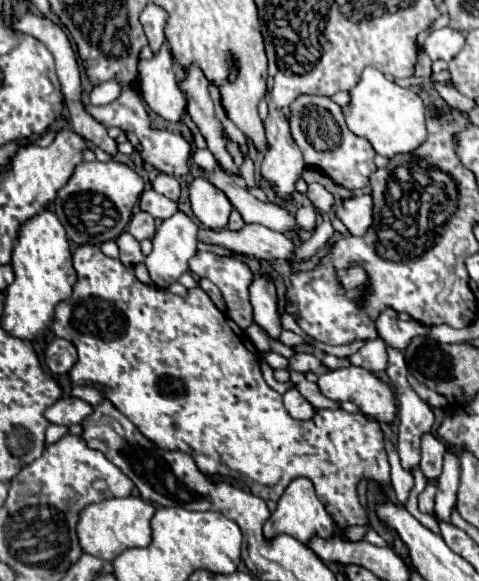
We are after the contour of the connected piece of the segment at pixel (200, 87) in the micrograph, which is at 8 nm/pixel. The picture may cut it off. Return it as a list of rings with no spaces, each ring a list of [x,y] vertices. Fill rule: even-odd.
[[[191,66],[185,74],[185,80],[179,84],[187,98],[187,112],[195,126],[199,128],[201,136],[207,142],[207,148],[213,152],[219,166],[223,166],[231,174],[241,174],[239,166],[233,162],[231,154],[227,152],[227,136],[223,132],[223,124],[215,116],[213,98],[209,94],[209,82],[197,66]]]

